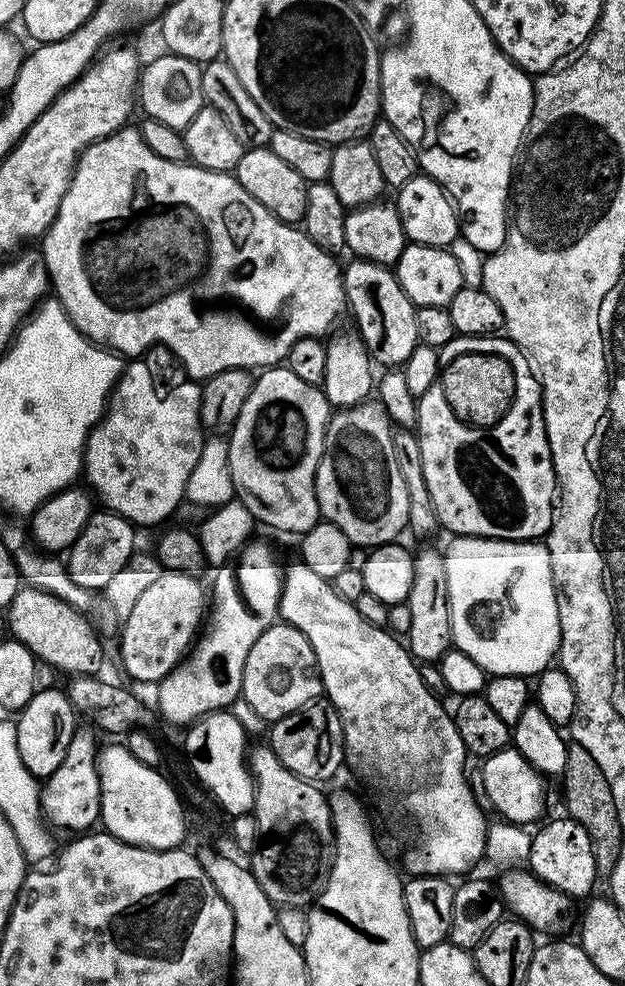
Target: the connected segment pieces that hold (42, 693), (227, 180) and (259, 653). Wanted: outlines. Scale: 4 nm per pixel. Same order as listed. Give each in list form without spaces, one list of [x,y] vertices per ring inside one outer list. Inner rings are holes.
[[[41,687],[30,698],[26,707],[20,709],[15,717],[17,745],[20,748],[22,762],[26,770],[37,778],[47,778],[62,766],[66,750],[70,746],[73,734],[78,731],[78,713],[68,701],[67,691]]]
[[[132,126],[121,128],[105,140],[97,140],[80,154],[70,186],[62,198],[62,206],[42,237],[42,251],[55,299],[60,301],[70,322],[84,337],[124,358],[143,357],[147,348],[165,344],[180,359],[181,366],[188,371],[185,373],[192,378],[207,378],[232,369],[267,370],[279,365],[287,357],[294,342],[307,336],[323,337],[323,332],[331,333],[332,323],[335,322],[340,307],[343,309],[346,304],[341,269],[336,269],[336,264],[332,261],[335,259],[323,252],[303,230],[282,223],[239,184],[235,175],[197,168],[191,162],[158,158],[158,154],[154,154],[154,150],[146,146],[139,131]]]
[[[269,630],[251,647],[244,664],[242,698],[253,712],[267,722],[275,722],[301,710],[323,693],[316,656],[304,632]]]

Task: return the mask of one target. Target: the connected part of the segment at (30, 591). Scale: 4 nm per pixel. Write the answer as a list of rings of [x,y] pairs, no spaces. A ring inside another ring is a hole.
[[[21,586],[7,606],[6,613],[11,639],[22,642],[22,646],[30,649],[41,665],[49,664],[65,672],[68,678],[103,673],[104,648],[96,637],[97,629],[88,625],[89,617],[85,613],[77,612],[65,600],[52,596],[46,590]]]

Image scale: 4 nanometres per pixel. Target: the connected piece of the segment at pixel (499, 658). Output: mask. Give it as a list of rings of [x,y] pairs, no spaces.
[[[478,536],[455,537],[450,542],[442,562],[442,575],[447,582],[449,619],[440,617],[440,612],[432,612],[428,620],[416,620],[416,612],[410,612],[411,624],[406,637],[410,653],[422,662],[439,661],[449,649],[447,627],[451,626],[455,649],[468,655],[487,675],[534,678],[542,674],[559,653],[561,642],[556,585],[547,545],[539,541],[494,540]]]

